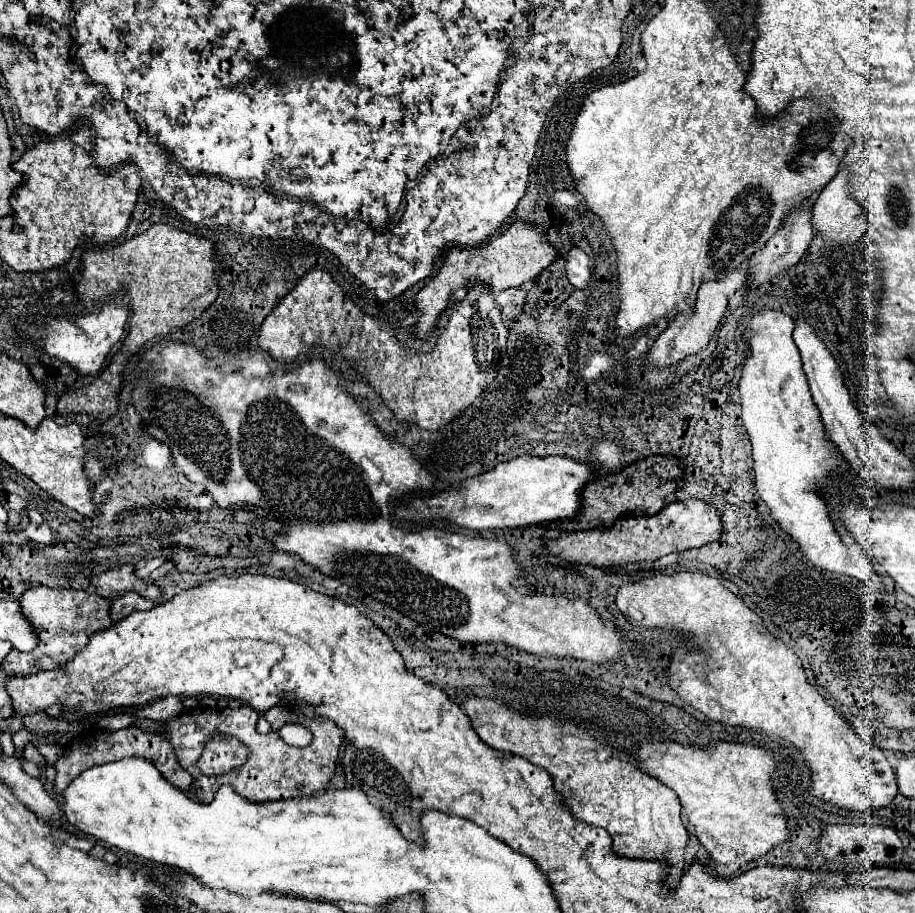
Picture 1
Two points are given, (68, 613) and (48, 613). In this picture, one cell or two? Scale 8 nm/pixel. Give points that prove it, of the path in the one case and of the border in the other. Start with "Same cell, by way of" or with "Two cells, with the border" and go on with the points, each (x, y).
Same cell, by way of (58, 613)

